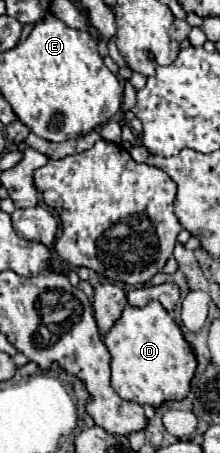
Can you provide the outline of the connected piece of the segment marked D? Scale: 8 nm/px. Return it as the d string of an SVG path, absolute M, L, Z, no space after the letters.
M148 302L142 308L126 306L114 326L102 336L112 354L112 388L138 404L160 406L164 400L182 400L190 390L196 360L186 340L160 302Z

